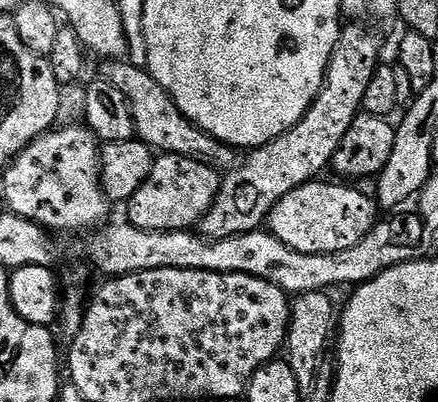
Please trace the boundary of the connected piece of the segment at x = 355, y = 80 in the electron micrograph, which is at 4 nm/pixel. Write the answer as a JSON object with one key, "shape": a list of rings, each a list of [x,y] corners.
{"shape":[[[347,23],[342,26],[335,44],[335,53],[323,80],[323,89],[309,107],[309,111],[294,127],[277,139],[252,149],[239,164],[226,170],[219,182],[219,190],[209,211],[199,222],[197,229],[209,239],[233,239],[233,235],[245,235],[264,228],[273,207],[289,191],[313,180],[322,178],[326,169],[332,168],[337,147],[345,139],[345,131],[353,127],[359,116],[369,79],[373,79],[381,64],[379,41],[375,33],[363,23]]]}

